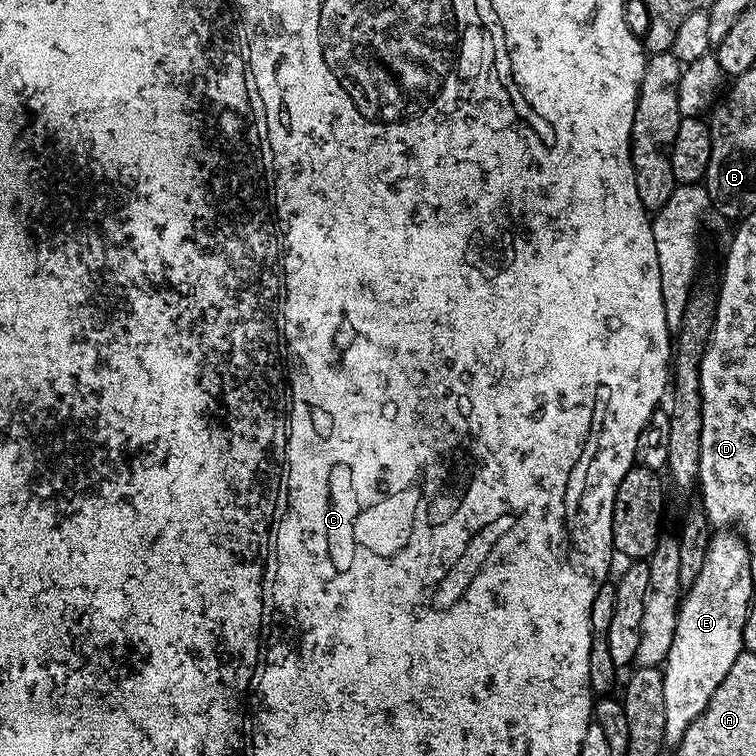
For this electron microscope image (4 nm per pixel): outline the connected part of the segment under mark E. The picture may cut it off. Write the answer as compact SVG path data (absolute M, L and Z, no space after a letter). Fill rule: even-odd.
M724 530L721 536L713 535L708 542L706 562L702 562L702 574L687 589L680 611L677 628L668 657L664 660L664 693L666 694L665 745L676 746L684 731L706 710L714 690L722 686L734 658L744 648L744 623L748 606L753 603L752 576L748 545L739 535Z

